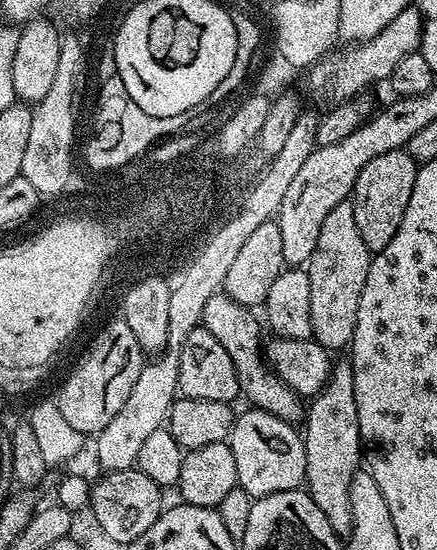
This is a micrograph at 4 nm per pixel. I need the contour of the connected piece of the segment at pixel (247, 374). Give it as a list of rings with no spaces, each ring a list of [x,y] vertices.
[[[219,293],[214,296],[211,296],[210,299],[207,300],[206,307],[203,308],[203,319],[201,321],[201,324],[203,325],[203,328],[206,328],[208,331],[210,331],[210,335],[214,335],[214,339],[218,339],[218,343],[222,343],[223,349],[225,349],[226,352],[228,352],[228,354],[230,354],[230,359],[234,359],[234,371],[236,372],[236,374],[238,375],[238,379],[240,380],[240,392],[241,394],[243,394],[245,398],[248,396],[247,404],[257,409],[261,409],[262,411],[270,411],[270,415],[278,415],[284,421],[289,421],[291,423],[299,422],[302,417],[302,399],[298,394],[295,393],[293,389],[286,388],[286,386],[282,383],[282,379],[276,376],[276,374],[272,372],[266,360],[265,354],[262,352],[262,341],[260,345],[260,325],[262,329],[261,320],[259,323],[255,315],[252,313],[255,312],[253,312],[253,310],[249,306],[244,306],[242,304],[234,303],[234,301],[230,299],[227,294]]]

